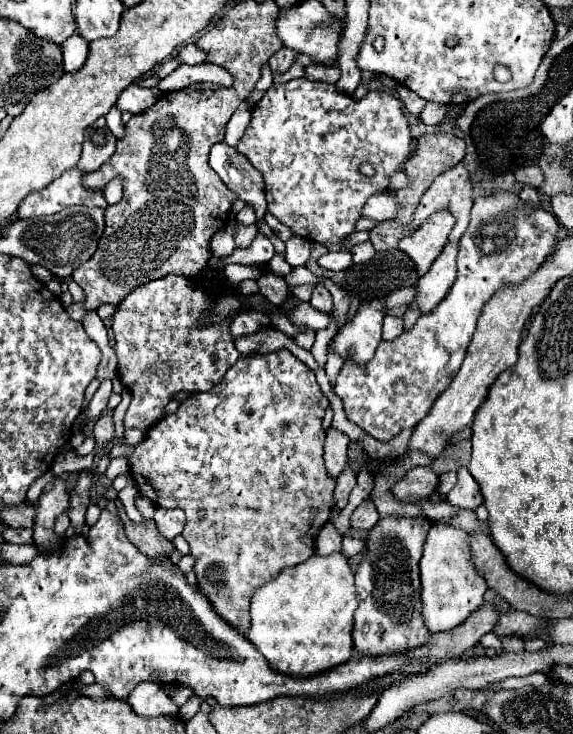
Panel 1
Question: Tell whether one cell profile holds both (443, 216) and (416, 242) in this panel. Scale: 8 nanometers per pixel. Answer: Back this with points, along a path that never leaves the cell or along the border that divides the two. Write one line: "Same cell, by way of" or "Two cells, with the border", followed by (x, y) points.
Same cell, by way of (428, 241)

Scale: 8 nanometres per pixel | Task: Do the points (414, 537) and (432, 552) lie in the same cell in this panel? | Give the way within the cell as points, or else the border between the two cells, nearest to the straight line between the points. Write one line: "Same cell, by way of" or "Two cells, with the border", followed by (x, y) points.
Two cells, with the border (430, 632), (422, 616), (419, 563), (427, 533), (431, 530), (432, 526)

